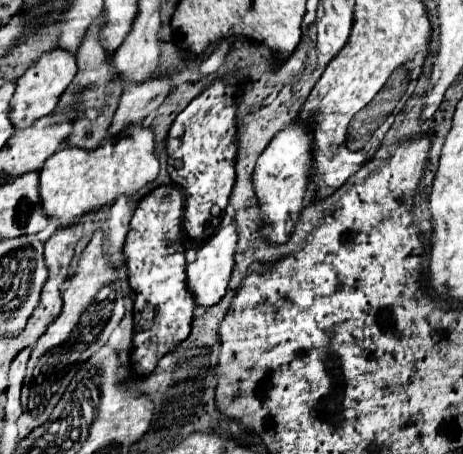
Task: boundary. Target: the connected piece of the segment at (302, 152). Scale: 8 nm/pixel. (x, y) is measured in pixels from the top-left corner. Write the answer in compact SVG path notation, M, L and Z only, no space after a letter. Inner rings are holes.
M298 117L292 119L288 125L284 125L276 137L270 141L270 145L264 149L256 163L254 171L254 191L260 199L264 219L264 237L274 243L284 243L288 235L294 231L294 225L302 213L312 167L314 167L314 135L310 125L300 123Z

